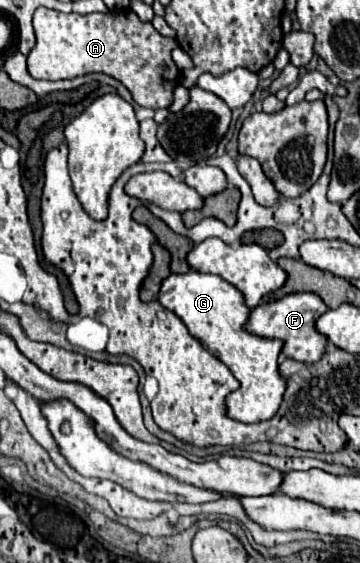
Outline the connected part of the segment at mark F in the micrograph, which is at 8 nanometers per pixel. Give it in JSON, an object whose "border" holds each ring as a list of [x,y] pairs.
{"border":[[[287,294],[281,300],[275,302],[267,302],[267,304],[259,304],[255,308],[251,308],[251,314],[247,318],[247,330],[255,336],[261,338],[279,338],[283,340],[283,350],[281,354],[285,358],[297,360],[297,362],[317,362],[327,346],[325,336],[321,336],[315,330],[315,320],[327,312],[327,306],[323,304],[323,300],[317,294]]]}

